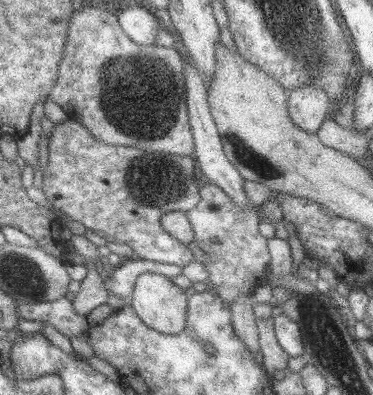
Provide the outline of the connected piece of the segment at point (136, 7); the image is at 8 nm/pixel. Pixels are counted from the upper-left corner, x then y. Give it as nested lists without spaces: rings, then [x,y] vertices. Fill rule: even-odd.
[[[143,3],[131,4],[118,9],[117,17],[122,30],[134,42],[141,45],[156,43],[156,34],[162,28],[162,24]]]

